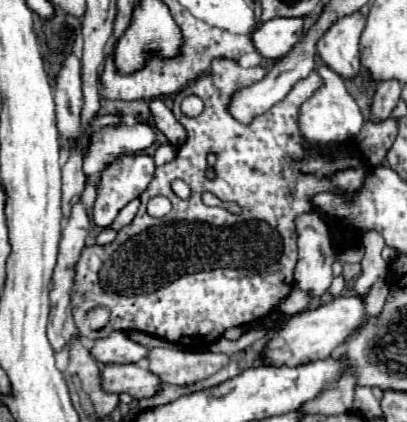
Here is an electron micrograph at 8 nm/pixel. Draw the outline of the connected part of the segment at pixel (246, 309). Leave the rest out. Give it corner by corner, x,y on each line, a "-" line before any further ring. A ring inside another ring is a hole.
215,59
207,75
201,75
201,79
195,79
177,93
173,115
187,129
187,141
179,147
177,157
171,163
157,167
153,183
147,187
145,195
139,197
141,207
137,215
127,227
117,233
115,241
107,243
105,247
85,247
81,259
77,261
77,283
73,285
73,319
81,335
89,339
99,339
109,335
109,331
143,331
177,343
183,349
197,351
211,345
211,341
217,341
229,327
251,325
259,321
265,313
271,311
273,305
279,305
279,301
291,293
293,269
297,263
295,217
301,215
301,211
313,209
311,197
319,191
327,191
333,187
341,191
359,189
371,167
349,151
351,145
309,145
303,141
297,117
301,103
309,99
323,83
319,73
315,71
303,81
297,81
287,99
275,103
267,113
253,119
253,123
237,123
227,111
233,91
261,81
265,75
267,71
263,67
243,69
231,59
-
187,95
201,97
205,105
197,117
187,117
181,113
179,105
-
211,151
217,153
217,163
213,167
215,179
205,177
205,157
-
173,179
183,179
191,187
189,199
179,199
173,193
-
205,191
213,193
221,201
237,201
243,207
243,213
235,217
223,207
207,207
201,199
-
155,195
165,195
173,203
171,213
161,219
149,217
145,211
147,201
-
95,307
107,307
109,311
109,321
99,331
93,331
87,323
87,311

